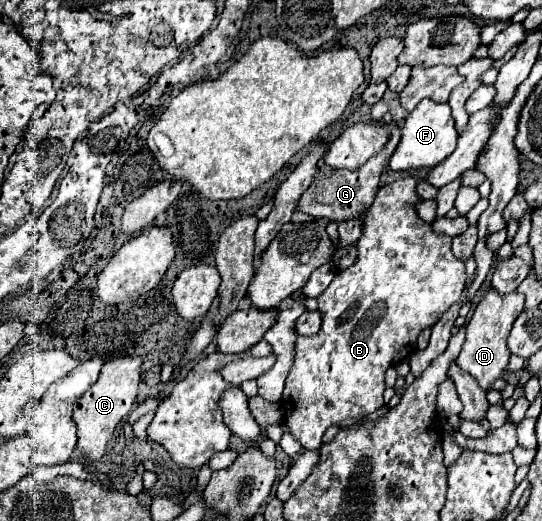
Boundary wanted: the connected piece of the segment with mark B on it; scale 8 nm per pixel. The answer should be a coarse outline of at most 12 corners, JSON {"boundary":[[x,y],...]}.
{"boundary":[[376,194],[356,262],[298,336],[284,426],[304,450],[378,410],[384,372],[466,284],[418,216]]}

